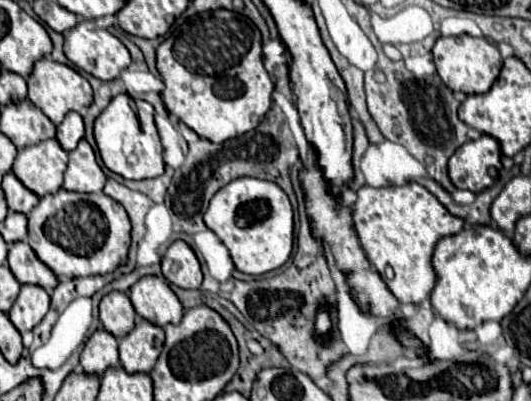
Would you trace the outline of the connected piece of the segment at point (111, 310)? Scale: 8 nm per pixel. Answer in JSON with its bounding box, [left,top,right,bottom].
[99,291,135,337]

